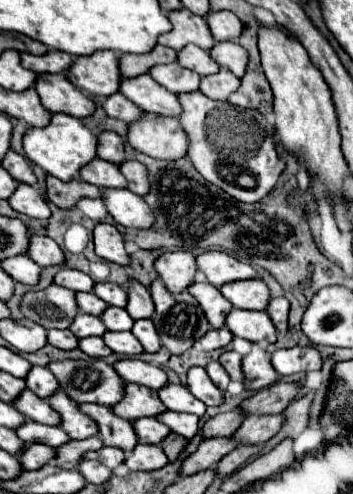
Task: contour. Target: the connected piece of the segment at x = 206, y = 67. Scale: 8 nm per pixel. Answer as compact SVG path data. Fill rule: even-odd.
M194 44L184 46L182 50L178 50L178 64L184 68L190 68L194 72L198 72L200 76L206 74L214 74L218 72L218 64L210 58L210 54Z

